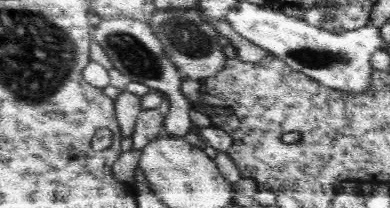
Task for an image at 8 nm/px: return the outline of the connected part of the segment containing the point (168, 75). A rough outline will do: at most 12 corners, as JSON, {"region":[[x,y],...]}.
{"region":[[102,17],[92,28],[129,81],[171,102],[164,128],[193,131],[182,77],[147,22]]}

